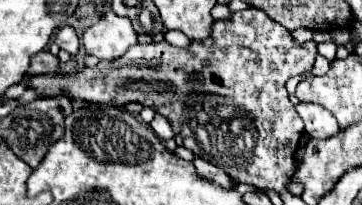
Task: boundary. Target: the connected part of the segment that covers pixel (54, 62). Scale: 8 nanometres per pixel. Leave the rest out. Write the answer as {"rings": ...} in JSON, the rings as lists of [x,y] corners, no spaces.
{"rings":[[[40,51],[38,55],[34,55],[34,63],[30,65],[28,75],[58,73],[58,67],[60,67],[60,59],[56,55],[52,55],[50,51]]]}

